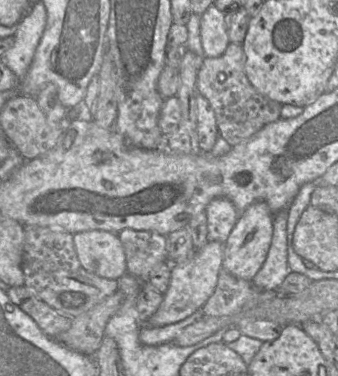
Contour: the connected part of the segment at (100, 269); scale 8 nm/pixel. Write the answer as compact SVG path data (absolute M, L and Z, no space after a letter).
M87 230L73 234L81 266L98 277L118 280L126 273L126 257L118 233Z

